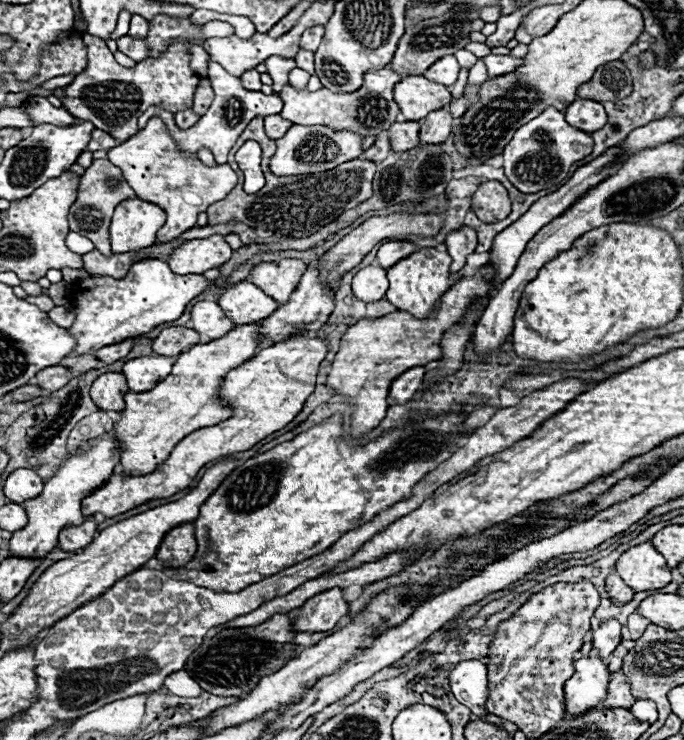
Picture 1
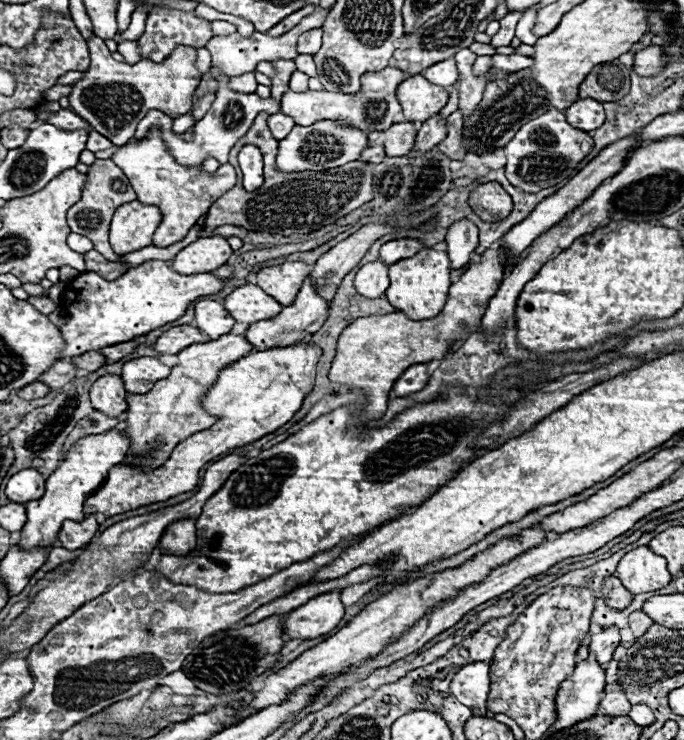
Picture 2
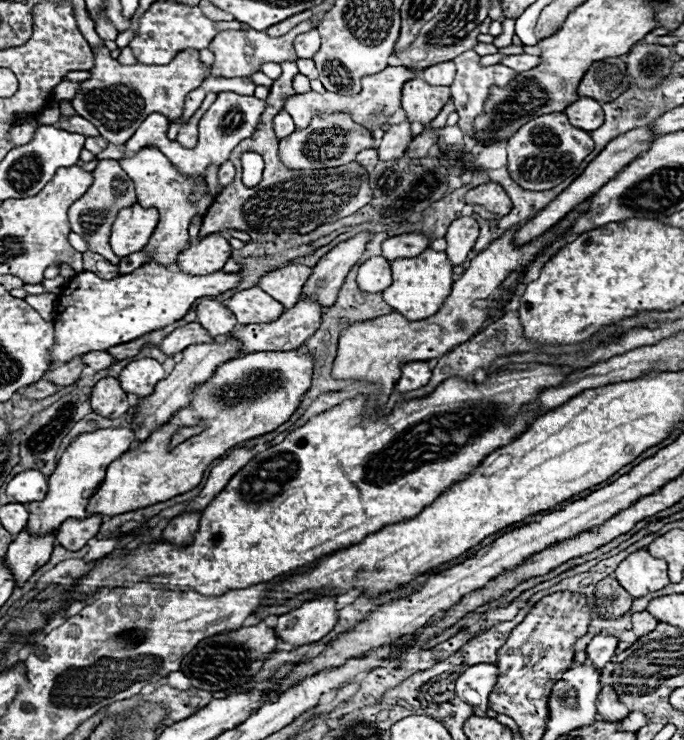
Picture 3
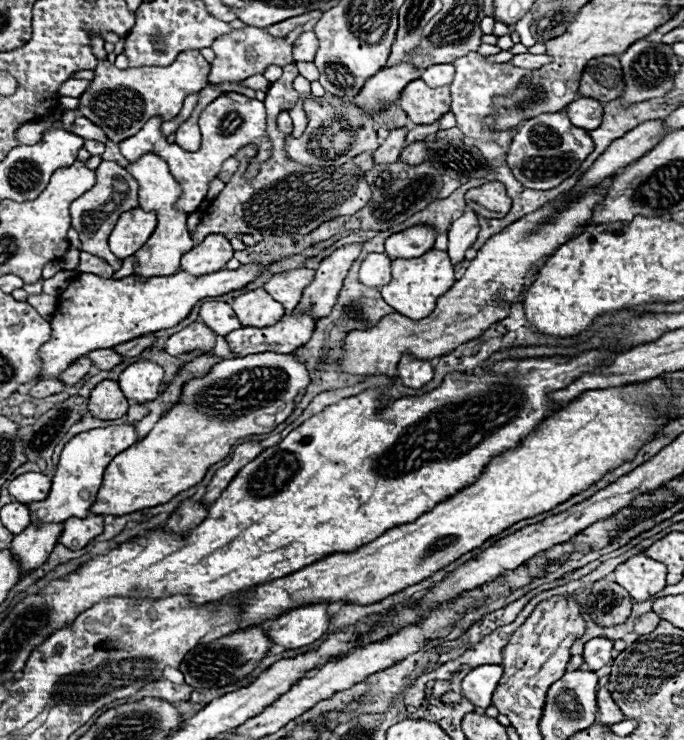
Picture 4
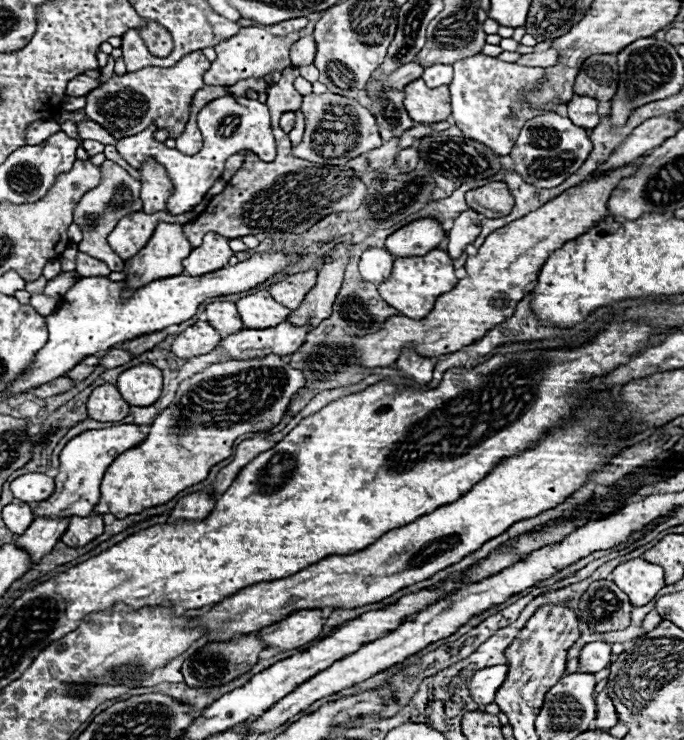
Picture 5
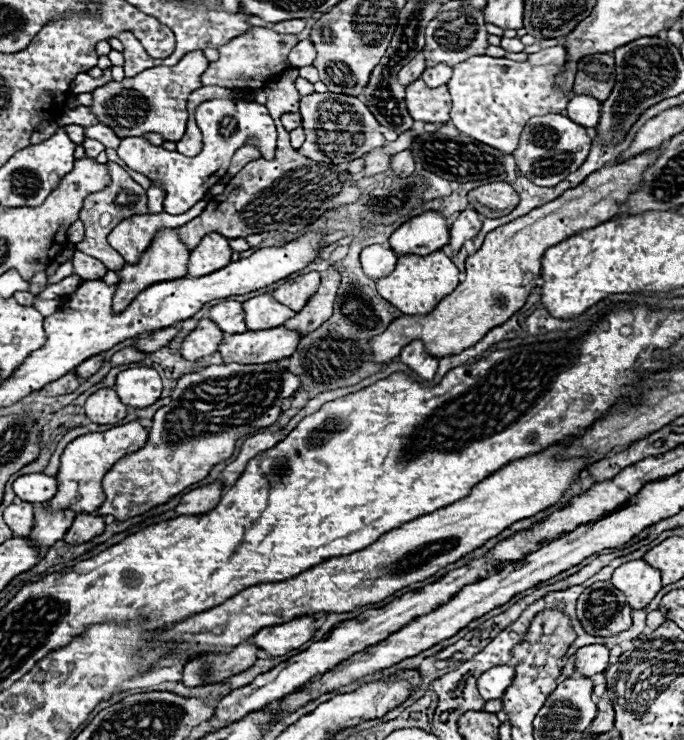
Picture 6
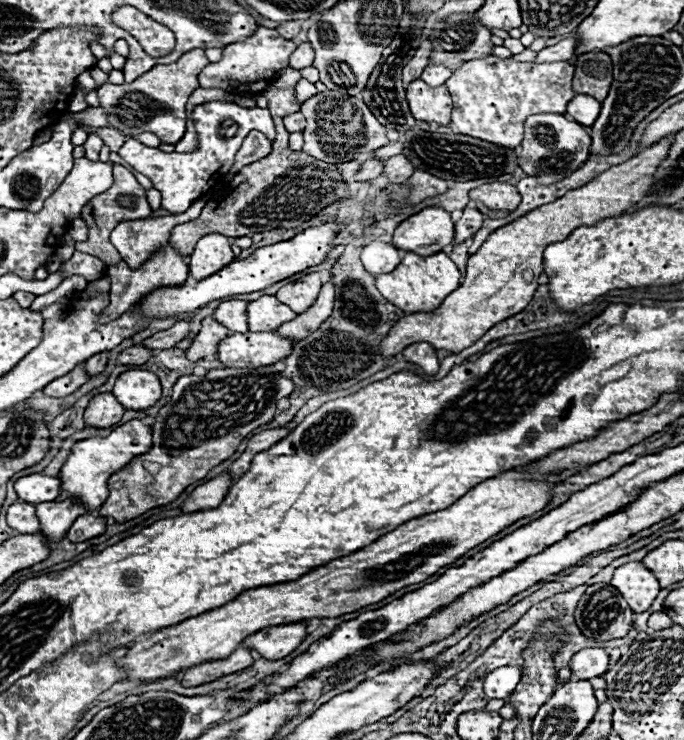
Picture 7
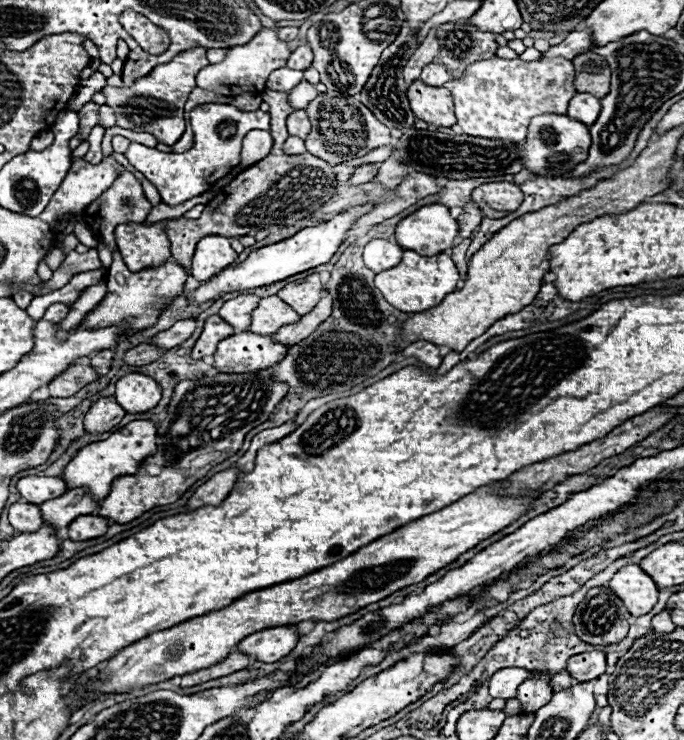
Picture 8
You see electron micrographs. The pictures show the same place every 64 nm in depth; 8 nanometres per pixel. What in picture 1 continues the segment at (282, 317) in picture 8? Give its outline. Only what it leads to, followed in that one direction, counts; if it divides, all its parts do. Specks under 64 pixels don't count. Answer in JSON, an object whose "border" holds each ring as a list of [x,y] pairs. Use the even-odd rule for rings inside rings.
{"border":[[[246,280],[230,286],[220,296],[218,304],[226,312],[226,316],[240,326],[262,322],[266,316],[270,316],[270,312],[274,312],[274,308],[278,308],[276,300],[272,300],[258,286]]]}

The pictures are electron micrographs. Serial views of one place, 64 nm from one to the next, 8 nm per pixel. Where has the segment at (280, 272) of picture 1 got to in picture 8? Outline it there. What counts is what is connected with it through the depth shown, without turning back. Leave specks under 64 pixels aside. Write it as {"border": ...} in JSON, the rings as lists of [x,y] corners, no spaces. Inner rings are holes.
{"border":[[[310,274],[300,282],[290,282],[286,284],[280,292],[278,298],[282,298],[286,304],[290,304],[300,316],[310,312],[314,304],[318,304],[322,292],[322,280],[320,274]]]}

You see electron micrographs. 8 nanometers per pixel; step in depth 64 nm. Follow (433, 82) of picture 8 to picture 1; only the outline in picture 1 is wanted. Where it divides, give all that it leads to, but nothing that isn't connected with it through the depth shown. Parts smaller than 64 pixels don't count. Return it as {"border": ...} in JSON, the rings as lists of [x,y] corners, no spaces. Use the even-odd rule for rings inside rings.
{"border":[[[450,54],[450,56],[444,56],[442,60],[434,62],[434,64],[424,72],[424,76],[426,76],[428,80],[436,82],[436,84],[452,86],[452,84],[456,82],[456,78],[458,78],[458,70],[460,70],[460,66],[458,66],[456,58]]]}

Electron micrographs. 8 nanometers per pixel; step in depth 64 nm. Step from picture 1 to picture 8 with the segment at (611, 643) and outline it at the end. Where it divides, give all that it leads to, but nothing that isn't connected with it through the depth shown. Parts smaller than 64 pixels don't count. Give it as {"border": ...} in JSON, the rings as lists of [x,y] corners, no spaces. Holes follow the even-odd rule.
{"border":[[[586,652],[586,654],[572,656],[566,664],[566,670],[578,682],[594,680],[594,678],[602,676],[606,670],[606,654],[604,652]]]}

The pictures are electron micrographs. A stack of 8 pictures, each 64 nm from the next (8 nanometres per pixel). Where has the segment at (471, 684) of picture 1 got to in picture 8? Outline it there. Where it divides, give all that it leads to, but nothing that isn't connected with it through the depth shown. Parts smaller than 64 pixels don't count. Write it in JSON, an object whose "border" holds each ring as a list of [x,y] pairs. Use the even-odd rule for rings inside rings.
{"border":[[[504,668],[498,670],[490,682],[490,694],[494,698],[514,698],[518,692],[518,684],[522,684],[524,680],[528,680],[532,676],[532,672],[524,670],[524,668]]]}

